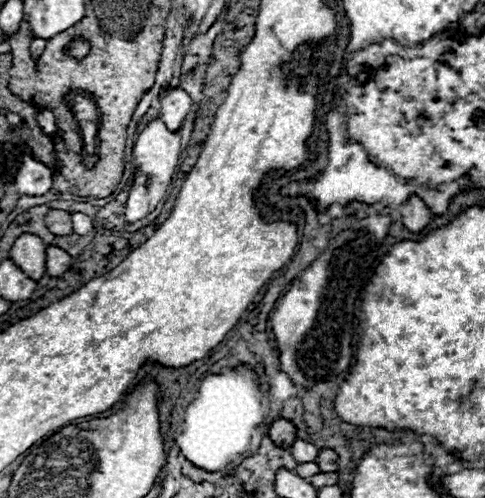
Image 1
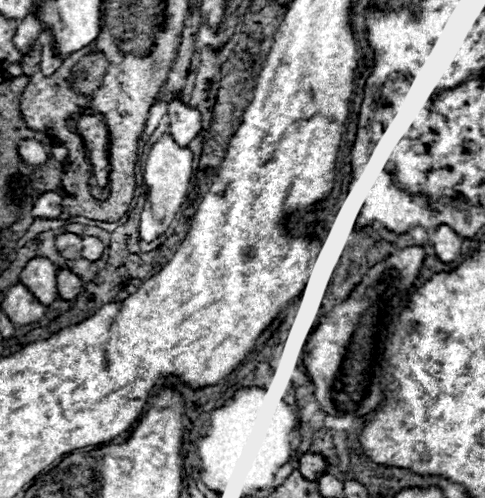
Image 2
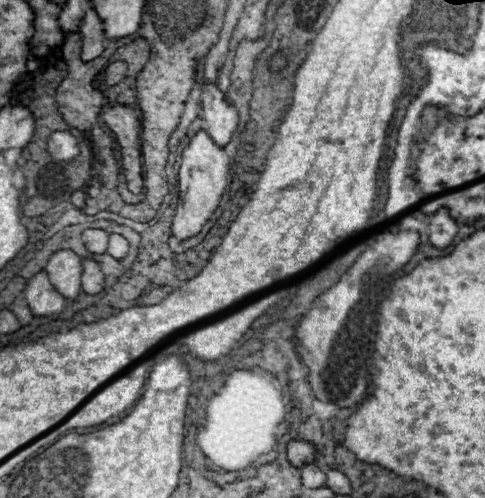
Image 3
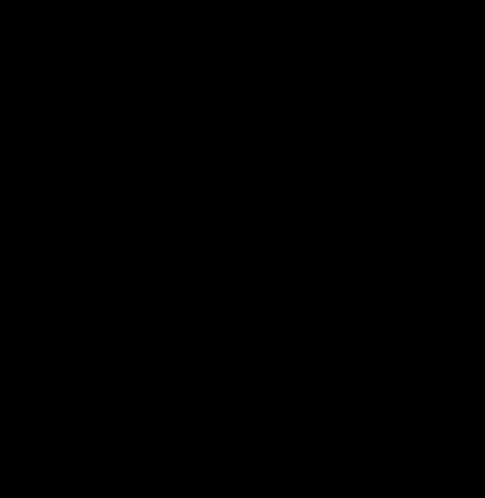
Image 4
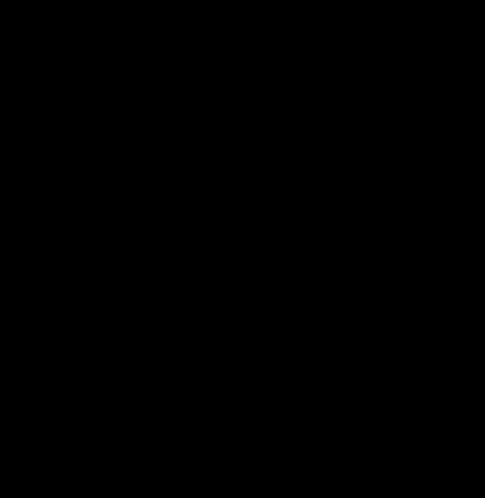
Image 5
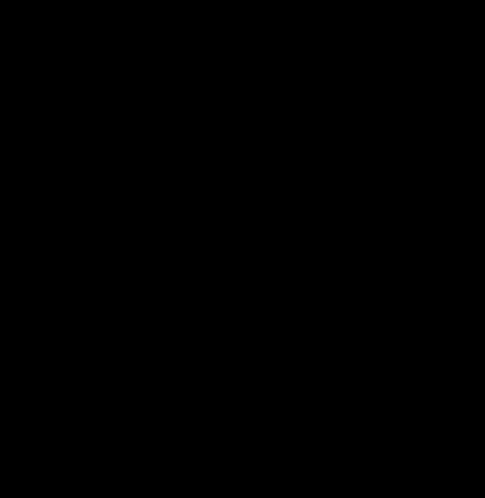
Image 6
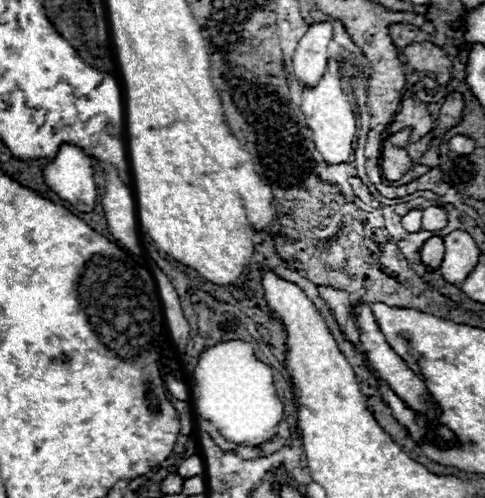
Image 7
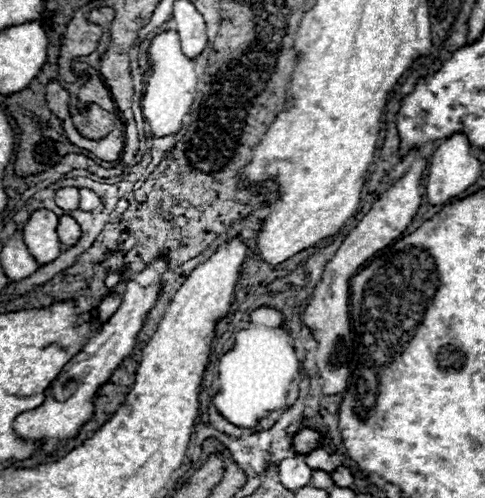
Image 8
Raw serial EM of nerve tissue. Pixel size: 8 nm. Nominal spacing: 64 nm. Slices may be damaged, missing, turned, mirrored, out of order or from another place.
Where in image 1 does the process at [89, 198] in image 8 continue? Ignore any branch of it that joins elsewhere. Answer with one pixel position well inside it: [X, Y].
[81, 223]

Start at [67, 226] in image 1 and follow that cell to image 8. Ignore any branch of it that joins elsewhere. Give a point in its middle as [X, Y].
[68, 198]

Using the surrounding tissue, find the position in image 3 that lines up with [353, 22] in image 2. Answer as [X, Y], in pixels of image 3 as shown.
[393, 40]

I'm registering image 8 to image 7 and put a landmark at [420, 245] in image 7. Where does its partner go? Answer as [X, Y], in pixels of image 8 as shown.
[81, 228]

